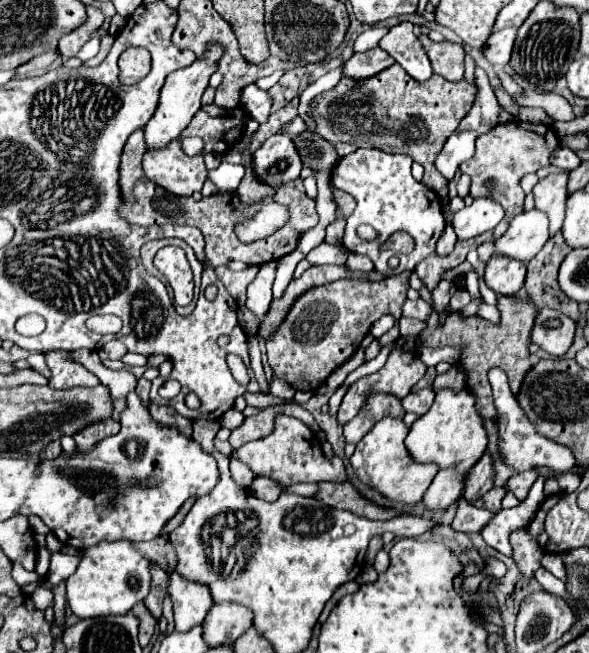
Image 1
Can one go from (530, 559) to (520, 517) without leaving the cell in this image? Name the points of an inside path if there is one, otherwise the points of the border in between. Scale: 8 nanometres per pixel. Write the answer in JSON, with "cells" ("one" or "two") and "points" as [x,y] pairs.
{"cells":"two","points":[[513,558],[513,549],[512,545],[510,545],[509,540],[510,533],[512,533],[512,531],[515,531],[516,529],[527,527]]}

